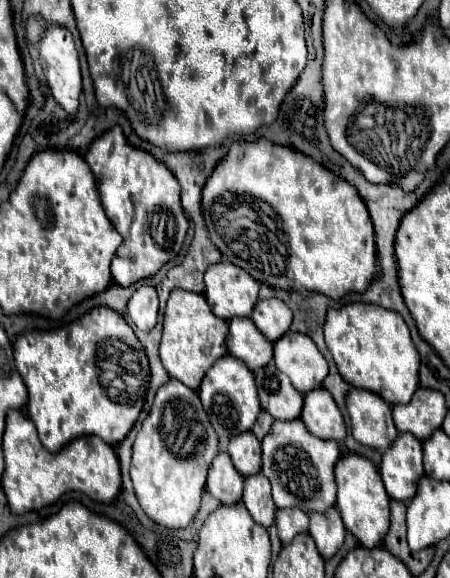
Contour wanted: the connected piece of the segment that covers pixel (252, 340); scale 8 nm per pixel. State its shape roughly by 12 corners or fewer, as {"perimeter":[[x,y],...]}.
{"perimeter":[[249,317],[229,321],[227,349],[253,373],[273,359],[273,343]]}

